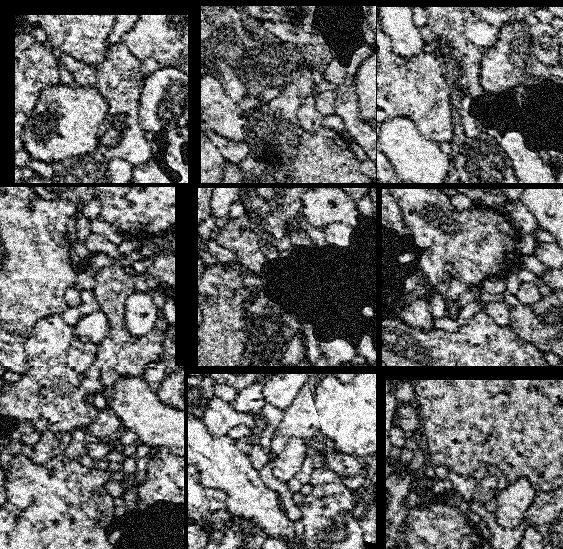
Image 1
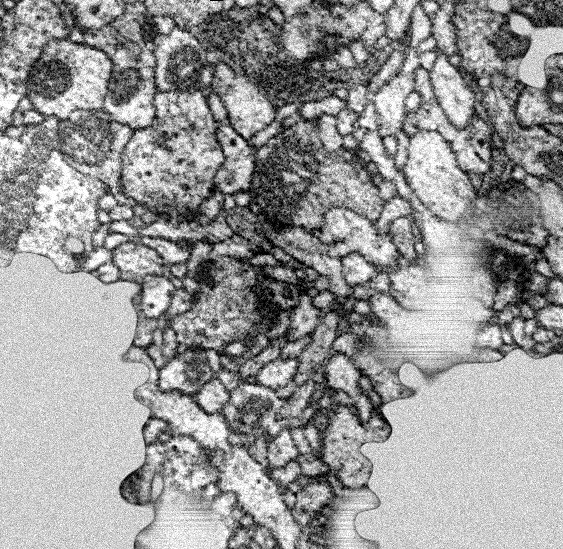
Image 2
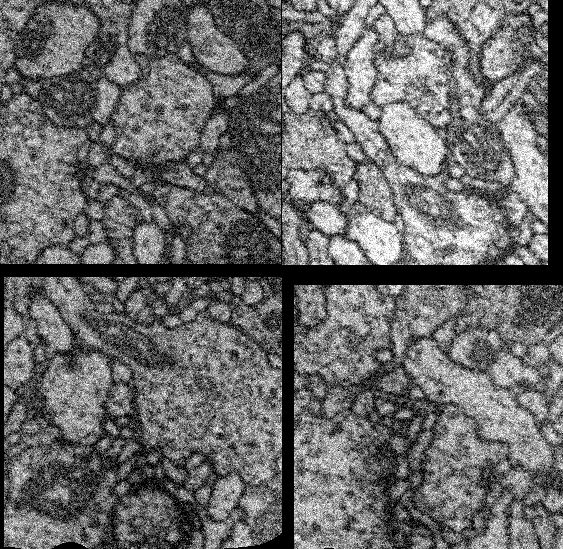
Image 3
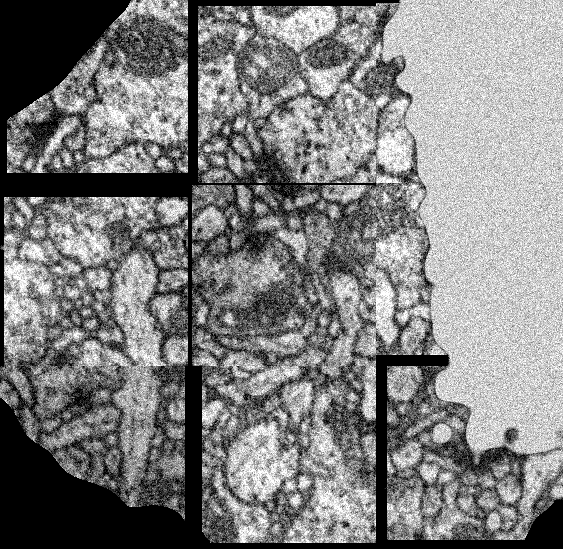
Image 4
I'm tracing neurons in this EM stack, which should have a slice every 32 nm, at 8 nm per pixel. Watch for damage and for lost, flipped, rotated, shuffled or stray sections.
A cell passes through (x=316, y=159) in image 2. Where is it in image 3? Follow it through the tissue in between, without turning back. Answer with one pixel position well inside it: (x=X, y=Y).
(x=275, y=138)

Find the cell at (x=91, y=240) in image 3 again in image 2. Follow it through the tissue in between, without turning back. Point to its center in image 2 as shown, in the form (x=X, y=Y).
(x=108, y=274)

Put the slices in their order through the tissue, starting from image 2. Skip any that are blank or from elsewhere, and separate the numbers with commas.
2, 4, 1, 3

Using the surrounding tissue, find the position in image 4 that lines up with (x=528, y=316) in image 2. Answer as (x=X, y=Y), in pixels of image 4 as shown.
(x=470, y=482)

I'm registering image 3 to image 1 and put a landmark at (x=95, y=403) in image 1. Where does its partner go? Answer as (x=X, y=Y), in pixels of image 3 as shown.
(x=385, y=359)

